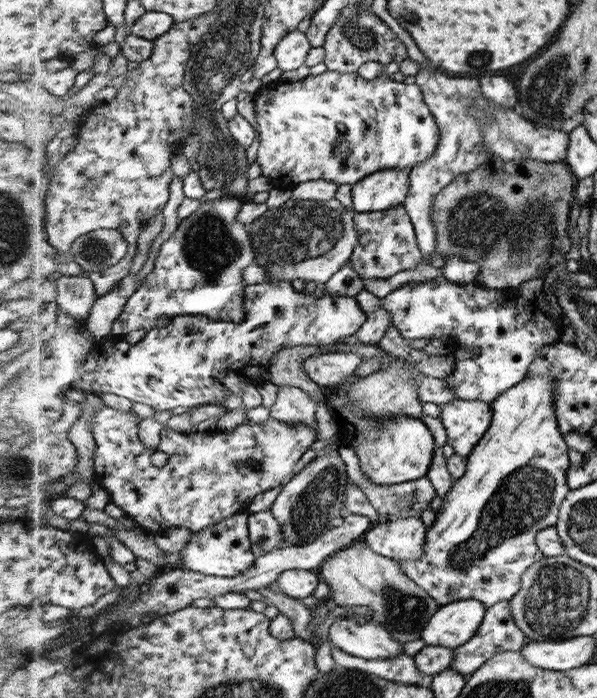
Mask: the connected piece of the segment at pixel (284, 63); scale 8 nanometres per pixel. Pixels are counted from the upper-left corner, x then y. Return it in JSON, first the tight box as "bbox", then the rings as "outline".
{"bbox":[275,28,311,72],"outline":[[[297,28],[288,32],[283,36],[275,52],[280,70],[288,72],[288,70],[300,68],[305,64],[305,58],[311,48],[305,33]]]}

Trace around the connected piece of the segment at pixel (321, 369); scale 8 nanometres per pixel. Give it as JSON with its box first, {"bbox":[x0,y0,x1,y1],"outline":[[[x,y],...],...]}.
{"bbox":[302,352,362,388],"outline":[[[338,352],[311,356],[302,362],[302,366],[310,379],[324,388],[340,385],[354,375],[362,362],[360,354]]]}

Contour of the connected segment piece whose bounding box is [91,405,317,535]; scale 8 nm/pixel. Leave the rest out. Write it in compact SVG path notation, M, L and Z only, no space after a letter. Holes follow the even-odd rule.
M105 405L95 412L91 423L100 446L95 458L100 486L108 489L113 502L121 507L127 516L132 517L145 531L157 535L164 534L174 527L190 528L195 533L202 532L240 512L245 512L247 505L252 504L258 494L278 488L280 484L290 480L288 476L292 476L294 464L308 450L308 444L316 441L317 429L316 423L313 426L290 426L274 417L266 424L255 421L241 424L229 433L198 431L184 434L165 426L160 446L150 450L138 435L140 426L136 413L127 413ZM155 451L170 456L162 468L152 464Z

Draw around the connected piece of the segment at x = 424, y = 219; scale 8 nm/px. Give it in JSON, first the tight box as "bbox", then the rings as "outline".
{"bbox":[403,66,491,264],"outline":[[[421,66],[421,69],[414,78],[416,78],[415,83],[423,91],[424,98],[431,109],[432,115],[435,116],[436,124],[439,124],[440,138],[439,144],[435,146],[435,153],[432,153],[430,158],[427,158],[426,161],[421,162],[419,165],[416,165],[414,169],[410,170],[410,192],[407,194],[407,198],[403,202],[403,205],[406,207],[411,221],[414,223],[415,234],[418,236],[418,245],[419,249],[422,251],[424,264],[430,264],[428,261],[429,255],[436,250],[437,243],[435,228],[431,219],[431,206],[434,196],[447,184],[450,184],[456,177],[476,170],[481,164],[489,160],[491,155],[488,147],[485,146],[485,142],[483,141],[478,120],[472,118],[472,116],[468,114],[468,107],[471,106],[471,101],[476,98],[476,94],[479,90],[478,80],[452,76],[438,68],[427,69],[423,66]]]}

